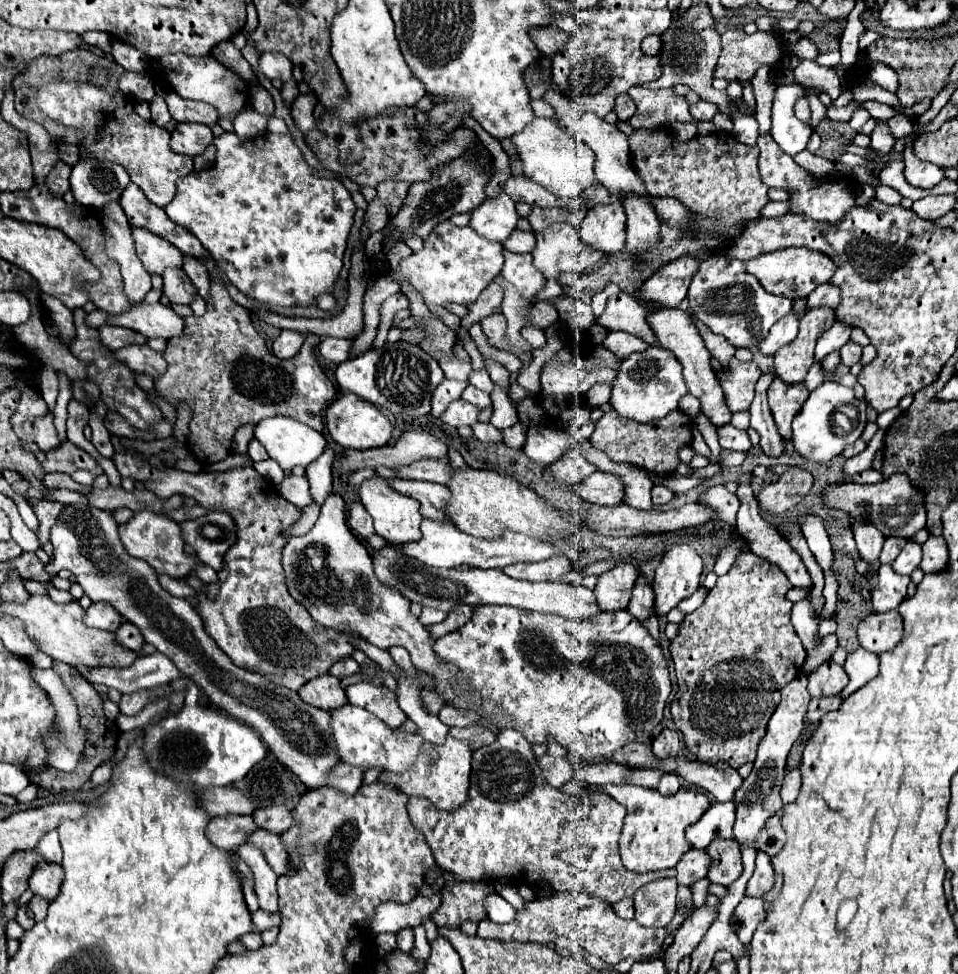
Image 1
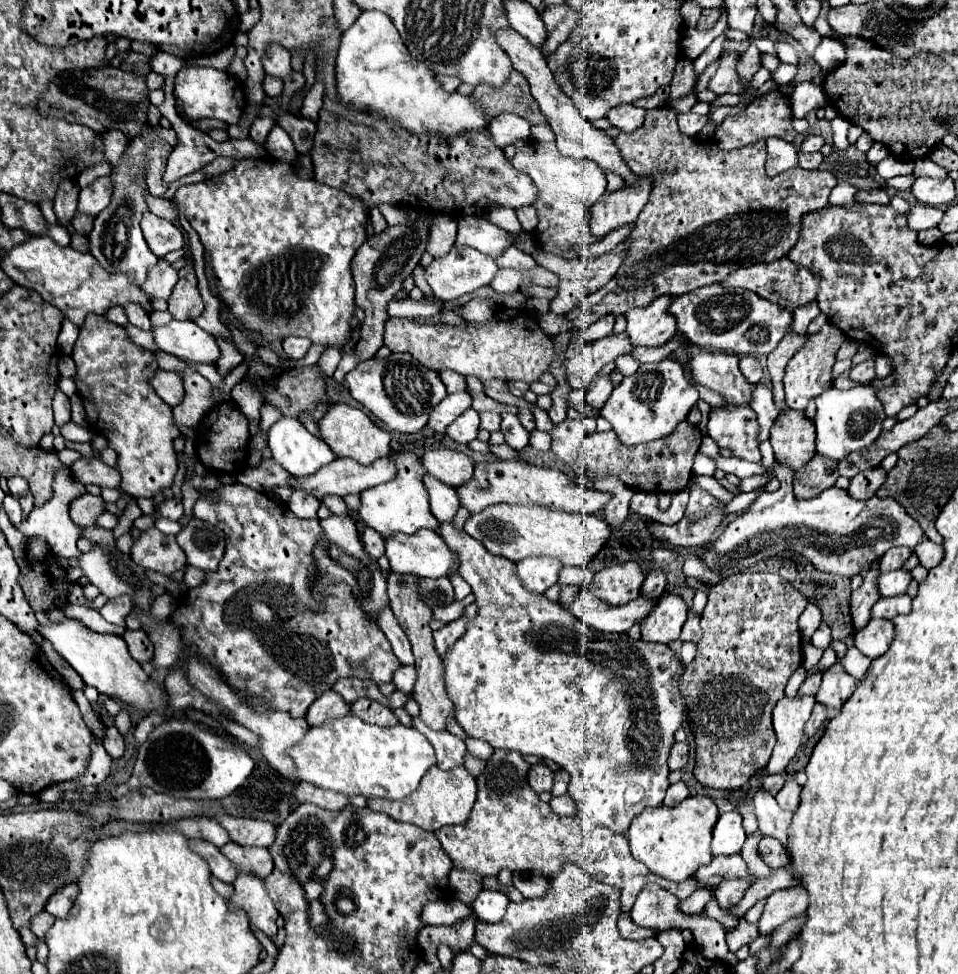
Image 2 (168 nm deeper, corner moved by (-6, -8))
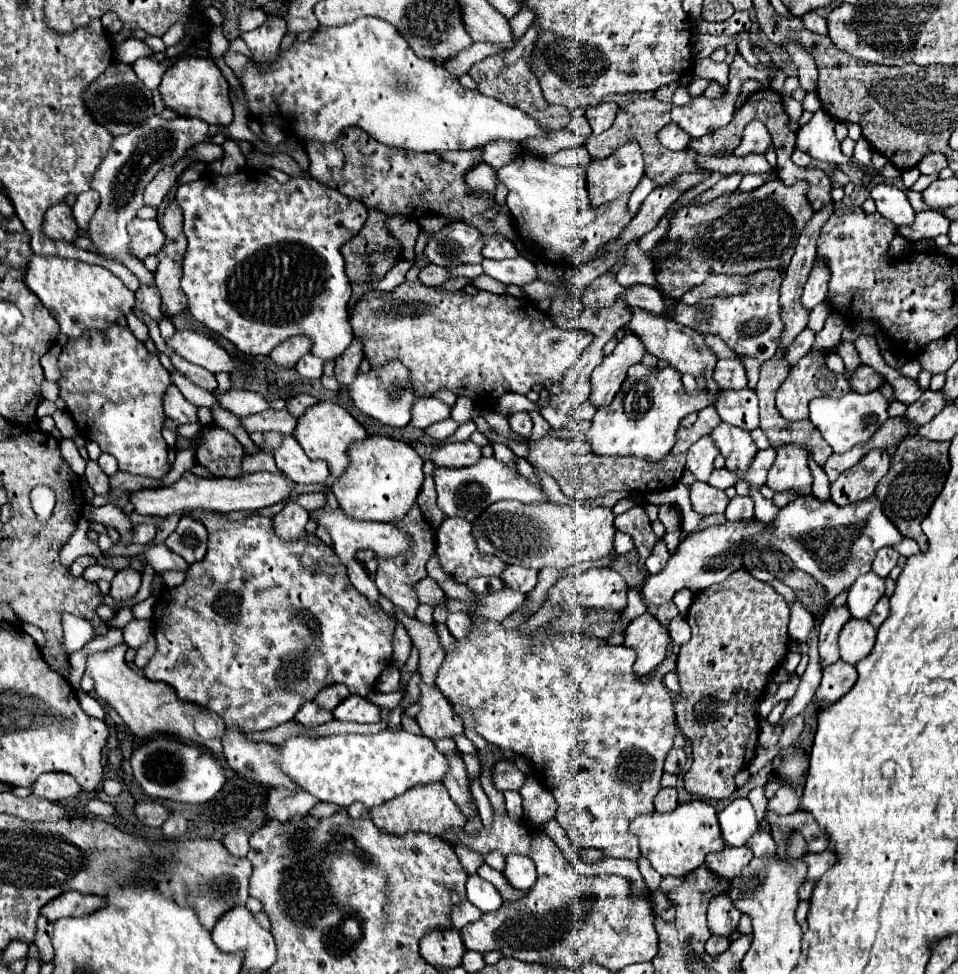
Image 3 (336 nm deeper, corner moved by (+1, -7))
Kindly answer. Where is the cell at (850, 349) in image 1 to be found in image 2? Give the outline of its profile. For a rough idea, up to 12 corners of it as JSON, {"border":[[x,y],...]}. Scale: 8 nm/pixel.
{"border":[[866,360],[850,370],[856,384],[876,380],[874,360]]}

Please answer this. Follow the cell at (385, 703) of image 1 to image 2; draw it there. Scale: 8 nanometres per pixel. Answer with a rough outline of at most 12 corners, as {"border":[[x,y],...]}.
{"border":[[360,698],[350,712],[376,726],[396,726],[394,712],[374,700]]}

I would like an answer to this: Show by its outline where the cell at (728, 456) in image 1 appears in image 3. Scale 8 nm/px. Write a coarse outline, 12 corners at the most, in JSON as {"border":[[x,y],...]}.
{"border":[[721,467],[711,473],[707,483],[727,489],[737,483],[733,471]]}

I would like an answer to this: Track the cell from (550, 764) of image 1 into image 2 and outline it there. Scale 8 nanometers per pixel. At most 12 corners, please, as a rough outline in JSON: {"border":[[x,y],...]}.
{"border":[[544,764],[528,770],[528,784],[536,792],[550,792],[554,774]]}

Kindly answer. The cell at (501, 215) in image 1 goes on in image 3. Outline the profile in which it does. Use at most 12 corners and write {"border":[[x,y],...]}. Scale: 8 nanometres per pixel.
{"border":[[451,221],[427,243],[441,267],[481,263],[483,235]]}

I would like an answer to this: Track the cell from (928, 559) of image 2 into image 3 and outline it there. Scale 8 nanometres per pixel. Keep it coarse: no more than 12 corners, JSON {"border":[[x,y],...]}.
{"border":[[905,537],[895,549],[903,557],[921,553],[917,541]]}

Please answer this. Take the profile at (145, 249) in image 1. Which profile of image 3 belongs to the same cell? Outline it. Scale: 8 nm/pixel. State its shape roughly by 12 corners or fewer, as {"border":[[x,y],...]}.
{"border":[[153,285],[135,293],[135,309],[155,321],[163,317],[161,295]]}

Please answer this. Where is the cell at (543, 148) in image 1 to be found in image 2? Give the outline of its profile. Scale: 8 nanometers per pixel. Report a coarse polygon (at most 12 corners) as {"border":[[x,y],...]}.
{"border":[[528,142],[510,164],[538,188],[536,244],[598,242],[590,208],[604,194],[596,162]]}

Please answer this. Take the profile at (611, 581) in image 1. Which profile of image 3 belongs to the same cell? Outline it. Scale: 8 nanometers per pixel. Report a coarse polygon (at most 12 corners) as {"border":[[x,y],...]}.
{"border":[[609,569],[561,577],[547,601],[621,611],[625,579]]}

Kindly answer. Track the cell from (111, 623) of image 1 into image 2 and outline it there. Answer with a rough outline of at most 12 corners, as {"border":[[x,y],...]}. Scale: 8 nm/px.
{"border":[[114,598],[100,614],[118,626],[132,612],[130,598]]}

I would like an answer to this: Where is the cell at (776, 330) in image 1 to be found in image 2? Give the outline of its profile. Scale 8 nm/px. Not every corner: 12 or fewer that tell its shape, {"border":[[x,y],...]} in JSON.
{"border":[[818,302],[794,310],[794,330],[806,334],[808,324],[820,314]]}

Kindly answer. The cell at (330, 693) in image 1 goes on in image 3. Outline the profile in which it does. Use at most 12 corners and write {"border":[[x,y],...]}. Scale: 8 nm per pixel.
{"border":[[305,701],[295,721],[317,727],[333,721],[333,713]]}

